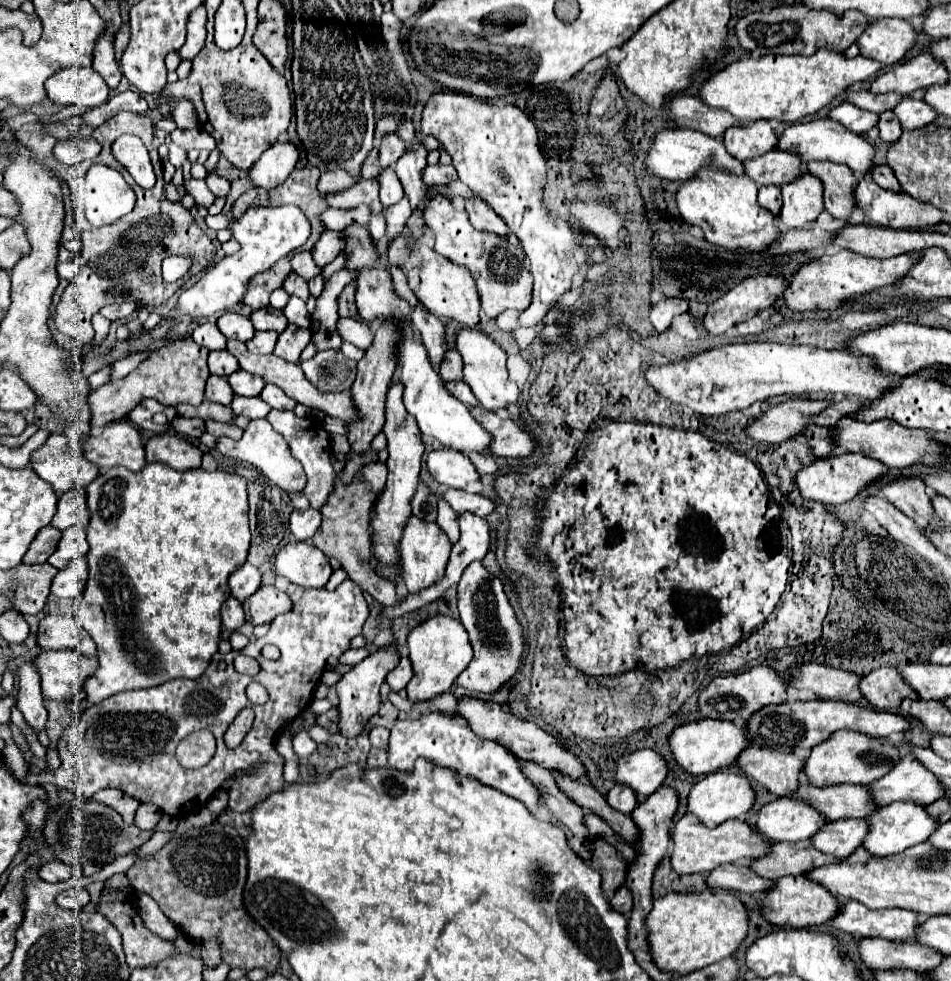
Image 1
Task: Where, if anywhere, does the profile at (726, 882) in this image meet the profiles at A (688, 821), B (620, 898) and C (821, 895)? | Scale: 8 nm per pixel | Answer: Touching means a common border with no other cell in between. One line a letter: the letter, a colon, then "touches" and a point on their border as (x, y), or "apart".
A: touches (726, 863)
B: apart
C: touches (768, 890)

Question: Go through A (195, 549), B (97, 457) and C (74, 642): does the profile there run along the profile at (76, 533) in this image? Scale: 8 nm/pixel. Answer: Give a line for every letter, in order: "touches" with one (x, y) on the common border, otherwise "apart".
A: touches (87, 542)
B: apart
C: apart

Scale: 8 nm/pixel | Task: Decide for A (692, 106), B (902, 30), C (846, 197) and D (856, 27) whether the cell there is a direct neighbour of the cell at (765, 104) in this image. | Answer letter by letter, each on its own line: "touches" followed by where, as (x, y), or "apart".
A: touches (723, 109)
B: touches (871, 58)
C: apart
D: touches (804, 55)

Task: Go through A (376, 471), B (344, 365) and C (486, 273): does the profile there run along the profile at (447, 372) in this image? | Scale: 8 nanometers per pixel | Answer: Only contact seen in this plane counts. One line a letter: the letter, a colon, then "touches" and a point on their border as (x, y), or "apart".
A: apart
B: apart
C: apart

